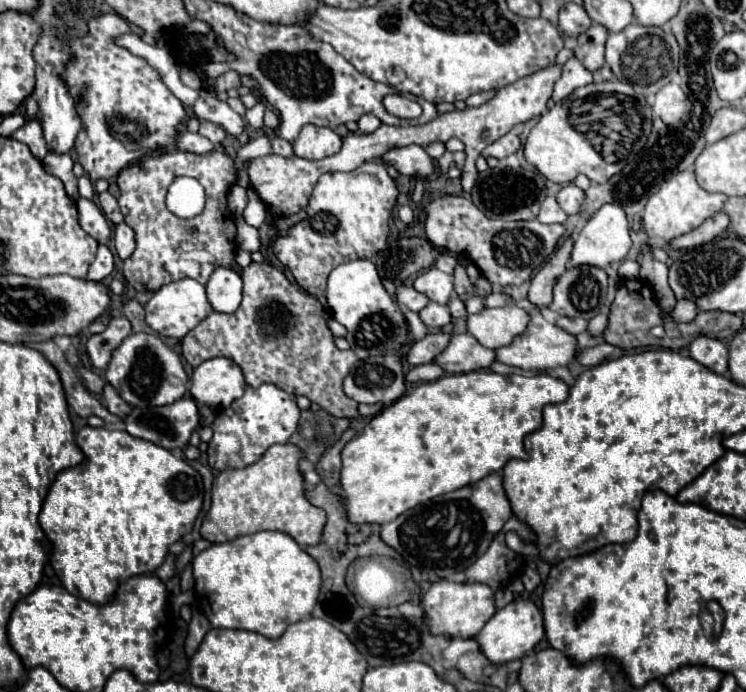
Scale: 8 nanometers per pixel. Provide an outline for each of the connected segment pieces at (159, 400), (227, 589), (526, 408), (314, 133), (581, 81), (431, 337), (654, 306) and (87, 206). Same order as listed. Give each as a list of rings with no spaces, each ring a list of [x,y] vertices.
[[[130,334],[114,352],[106,368],[106,380],[116,388],[116,392],[132,406],[166,406],[180,400],[186,392],[188,376],[182,368],[180,356],[168,348],[156,334]]]
[[[274,530],[254,532],[224,544],[212,544],[192,560],[192,568],[196,578],[194,590],[212,628],[250,630],[266,638],[278,638],[288,624],[294,624],[312,614],[322,580],[322,572],[318,572],[318,562],[306,550],[302,550],[290,534]]]
[[[476,370],[476,372],[466,372],[466,374],[446,374],[434,382],[424,382],[420,386],[416,386],[410,394],[404,394],[400,400],[396,400],[392,406],[388,406],[386,410],[382,410],[378,416],[374,416],[364,432],[360,436],[356,436],[354,440],[350,440],[344,450],[342,450],[342,476],[340,476],[340,486],[344,490],[344,504],[346,504],[346,510],[348,510],[348,518],[350,522],[354,524],[388,524],[390,520],[398,518],[402,512],[418,506],[418,504],[424,504],[440,494],[446,494],[446,492],[452,492],[452,490],[458,490],[458,488],[464,488],[466,484],[474,484],[478,480],[482,480],[482,476],[488,476],[492,472],[498,472],[506,466],[508,460],[512,458],[526,458],[526,450],[524,450],[524,436],[538,430],[540,424],[542,424],[542,408],[546,404],[560,404],[562,400],[566,400],[566,396],[570,394],[570,386],[560,380],[560,378],[554,378],[550,374],[538,374],[538,376],[520,376],[520,374],[508,374],[508,376],[502,376],[502,374],[494,374],[490,370]]]
[[[304,126],[294,142],[294,154],[306,160],[320,160],[336,154],[342,148],[342,138],[332,128]]]
[[[570,58],[570,60],[564,64],[564,70],[562,70],[560,80],[554,84],[552,100],[554,100],[554,102],[560,102],[560,100],[564,100],[566,96],[570,96],[576,88],[588,86],[588,84],[592,84],[592,82],[594,82],[592,72],[586,70],[584,64],[582,64],[578,58]]]
[[[434,332],[434,334],[426,334],[422,340],[418,342],[412,342],[408,352],[406,352],[406,360],[414,366],[420,366],[420,364],[428,364],[432,362],[444,348],[446,344],[450,342],[450,336],[448,332]]]
[[[636,278],[636,280],[626,280],[620,284],[620,288],[616,290],[616,298],[610,306],[610,320],[608,326],[604,330],[604,338],[608,344],[620,346],[620,348],[642,348],[642,346],[662,346],[662,348],[670,348],[670,350],[680,350],[684,346],[688,346],[692,342],[692,334],[688,336],[686,332],[674,332],[674,334],[664,334],[662,338],[656,338],[650,334],[650,328],[664,324],[666,326],[674,326],[672,316],[664,314],[660,304],[656,302],[652,288],[648,286],[648,282]]]
[[[80,198],[76,202],[76,206],[78,206],[82,230],[86,234],[90,234],[98,244],[108,244],[110,236],[112,236],[112,230],[110,230],[108,220],[104,218],[102,210],[92,200],[84,200],[84,198]]]

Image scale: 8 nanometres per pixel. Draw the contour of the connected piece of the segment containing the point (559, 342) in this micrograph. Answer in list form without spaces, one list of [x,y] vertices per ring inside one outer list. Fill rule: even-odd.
[[[538,314],[538,316],[530,316],[530,324],[528,324],[526,332],[516,336],[516,340],[510,346],[504,346],[504,348],[496,350],[496,360],[502,362],[502,364],[518,366],[522,370],[544,372],[544,370],[550,370],[550,368],[560,368],[560,366],[572,364],[576,360],[576,352],[578,352],[576,336],[570,336],[568,332],[562,332],[562,328],[546,322],[542,318],[542,314]]]

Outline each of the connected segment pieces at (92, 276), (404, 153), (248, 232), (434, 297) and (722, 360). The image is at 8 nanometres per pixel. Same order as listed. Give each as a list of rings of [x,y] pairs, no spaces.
[[[100,246],[98,252],[96,252],[96,260],[92,262],[90,270],[88,270],[88,276],[86,280],[92,280],[92,282],[102,282],[110,276],[110,272],[114,270],[114,258],[112,258],[112,252],[108,246]]]
[[[404,146],[404,148],[392,148],[382,156],[384,164],[394,166],[404,176],[422,174],[422,178],[428,178],[434,172],[432,158],[424,152],[422,146]]]
[[[242,216],[236,218],[236,246],[246,250],[246,252],[256,252],[260,248],[260,238],[258,238],[258,230],[250,224],[246,224],[246,220]]]
[[[436,266],[428,268],[426,272],[422,272],[416,280],[414,280],[414,288],[418,292],[422,292],[424,296],[428,296],[432,302],[438,304],[446,304],[450,294],[452,294],[452,276],[440,272]]]
[[[698,336],[690,344],[690,356],[704,364],[706,368],[714,370],[716,374],[728,374],[728,348],[722,340],[708,338],[708,336]]]

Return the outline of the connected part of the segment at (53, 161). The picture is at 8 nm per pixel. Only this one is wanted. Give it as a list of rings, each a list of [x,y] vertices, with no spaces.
[[[46,154],[46,158],[42,160],[46,172],[50,172],[52,176],[60,178],[64,182],[64,188],[68,192],[68,196],[72,200],[78,200],[78,178],[72,172],[72,158],[68,154]]]

